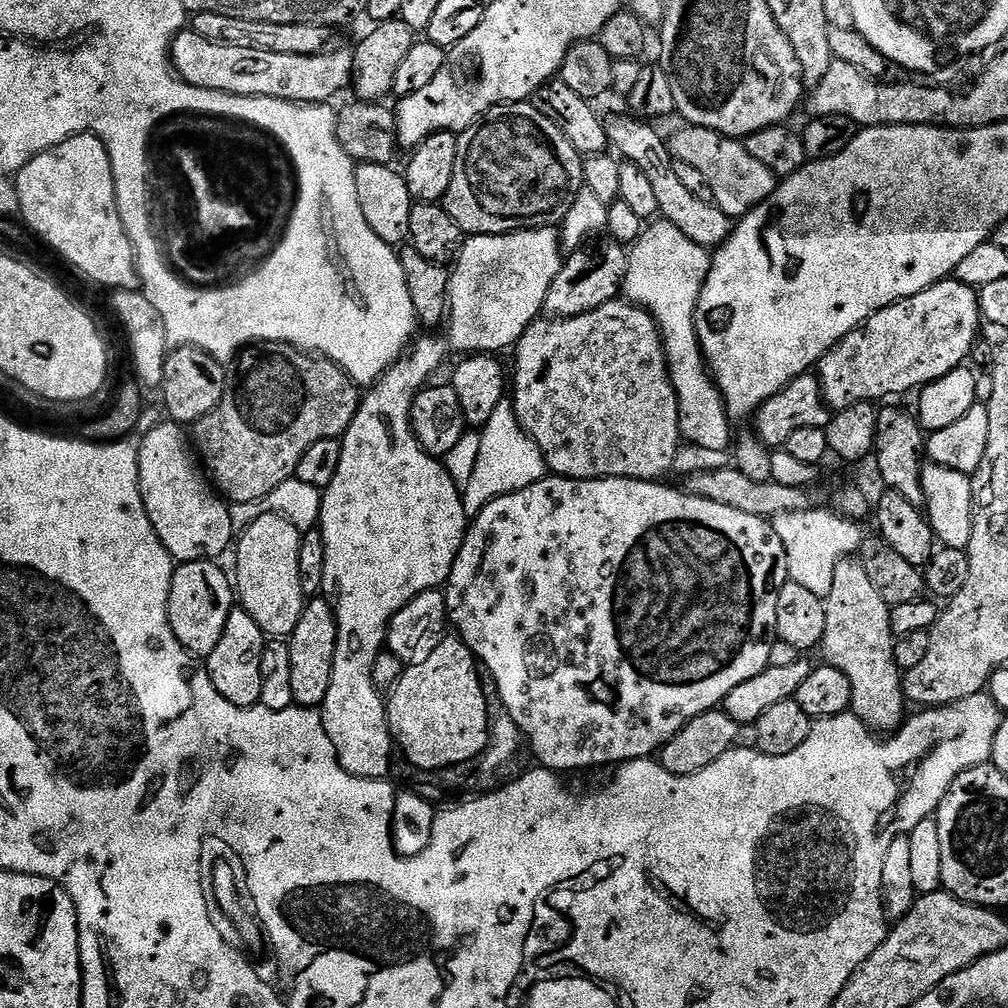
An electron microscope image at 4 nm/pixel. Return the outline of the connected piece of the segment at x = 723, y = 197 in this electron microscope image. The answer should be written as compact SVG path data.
M683 127L673 134L672 140L670 136L670 151L675 159L694 166L706 178L713 191L715 207L721 208L730 217L739 218L770 198L776 189L778 177L766 170L758 158L750 158L739 139L719 136L709 128Z

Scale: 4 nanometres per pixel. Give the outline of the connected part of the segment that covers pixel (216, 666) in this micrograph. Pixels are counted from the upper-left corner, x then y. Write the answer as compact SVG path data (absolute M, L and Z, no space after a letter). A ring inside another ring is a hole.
M233 610L230 618L226 618L226 630L214 646L214 650L206 657L208 676L226 702L239 708L255 708L260 704L262 694L262 654L266 637L264 631L243 610Z

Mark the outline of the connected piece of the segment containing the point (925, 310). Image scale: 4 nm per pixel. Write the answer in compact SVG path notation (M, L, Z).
M954 278L939 280L934 286L910 298L886 306L886 310L878 310L878 314L874 314L861 327L846 334L846 338L837 342L820 360L818 375L824 403L829 409L839 410L863 400L880 402L883 396L900 396L911 388L923 388L924 385L950 374L967 361L964 359L971 354L972 347L976 344L980 324L982 325L982 317L977 289Z

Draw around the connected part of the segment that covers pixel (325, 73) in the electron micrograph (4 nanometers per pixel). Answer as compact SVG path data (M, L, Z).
M181 30L173 39L170 49L170 64L177 76L190 86L205 88L211 92L229 92L231 96L273 96L275 100L288 100L291 104L327 104L352 82L353 49L329 47L313 56L278 54L261 48L243 48L229 44L215 44L202 34Z

